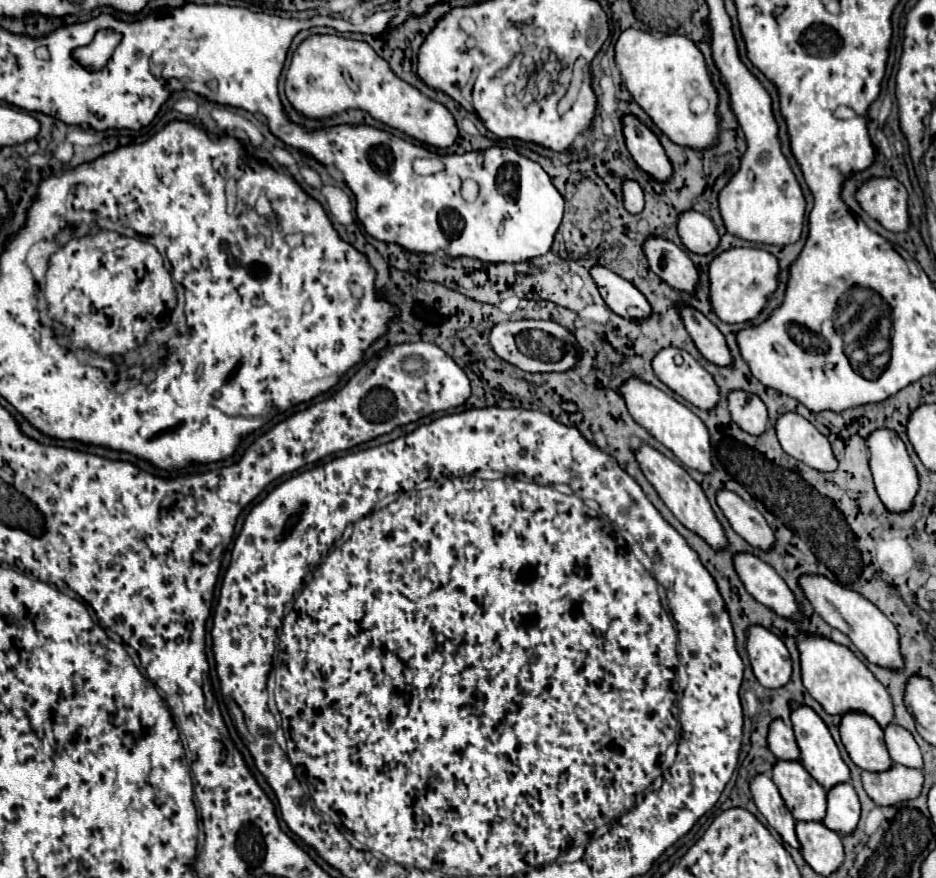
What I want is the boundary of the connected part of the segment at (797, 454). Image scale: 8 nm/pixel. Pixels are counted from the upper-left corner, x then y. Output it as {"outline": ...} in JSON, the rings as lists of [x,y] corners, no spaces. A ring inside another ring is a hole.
{"outline":[[[787,413],[777,421],[777,439],[785,453],[815,471],[831,473],[837,469],[831,443],[801,415]]]}

